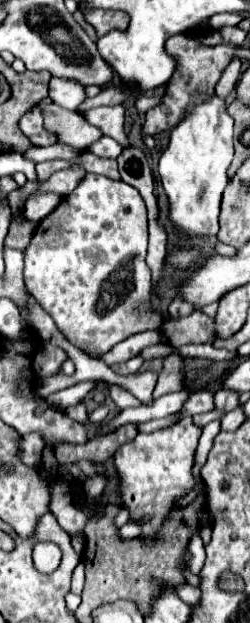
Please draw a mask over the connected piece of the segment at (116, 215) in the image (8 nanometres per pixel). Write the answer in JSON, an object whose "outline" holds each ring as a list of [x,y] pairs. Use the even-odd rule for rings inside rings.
{"outline":[[[86,174],[74,192],[66,194],[58,208],[36,226],[36,232],[24,250],[24,284],[72,344],[86,354],[100,354],[136,332],[160,326],[160,318],[150,312],[148,304],[152,272],[146,264],[146,248],[148,224],[140,192],[122,180]]]}

